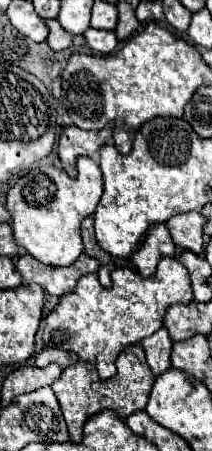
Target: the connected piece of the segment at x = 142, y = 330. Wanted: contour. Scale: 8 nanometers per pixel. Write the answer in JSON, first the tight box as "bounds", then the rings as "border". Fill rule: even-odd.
{"bounds":[43,258,193,380],"border":[[[163,258],[155,274],[155,278],[141,278],[135,270],[117,268],[111,288],[103,288],[97,274],[83,276],[75,290],[63,296],[47,316],[43,342],[51,348],[75,352],[81,360],[97,368],[101,380],[115,376],[115,360],[123,348],[155,334],[163,326],[163,316],[169,306],[189,304],[193,300],[189,272],[179,260]]]}

